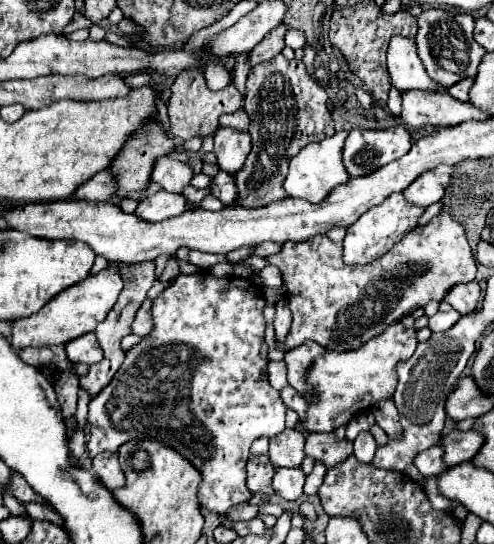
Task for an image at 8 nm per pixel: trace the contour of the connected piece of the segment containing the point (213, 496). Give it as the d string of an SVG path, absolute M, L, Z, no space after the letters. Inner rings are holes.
M208 272L192 276L180 274L154 300L154 328L150 336L144 336L140 344L126 352L126 360L114 374L112 382L90 402L90 456L94 458L100 450L114 452L132 440L160 440L176 448L176 452L190 460L202 474L202 484L198 486L200 506L216 514L226 514L230 506L248 502L250 490L246 488L246 462L250 444L260 436L272 438L282 432L286 414L278 390L272 390L266 380L266 362L260 358L260 344L264 340L264 306L266 302L260 288L254 282L248 282L248 278L214 278Z

